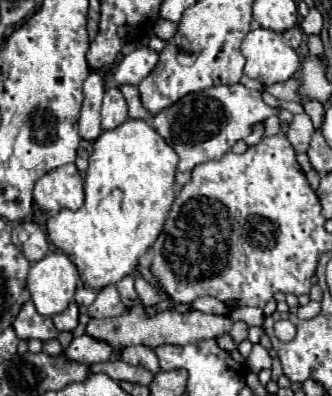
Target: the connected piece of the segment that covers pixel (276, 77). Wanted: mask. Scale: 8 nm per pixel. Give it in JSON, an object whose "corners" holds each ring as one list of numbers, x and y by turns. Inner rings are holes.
{"corners":[[256,28,246,34,242,42,242,56,246,58,244,74,256,80,262,78,268,86,290,80,300,68,294,48,286,46,286,42,268,28]]}

